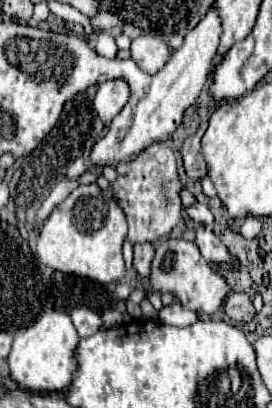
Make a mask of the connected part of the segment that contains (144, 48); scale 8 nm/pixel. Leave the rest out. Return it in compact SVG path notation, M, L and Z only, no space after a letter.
M140 35L132 39L130 53L132 53L132 59L138 63L138 67L146 73L160 71L170 57L168 45L156 35Z

